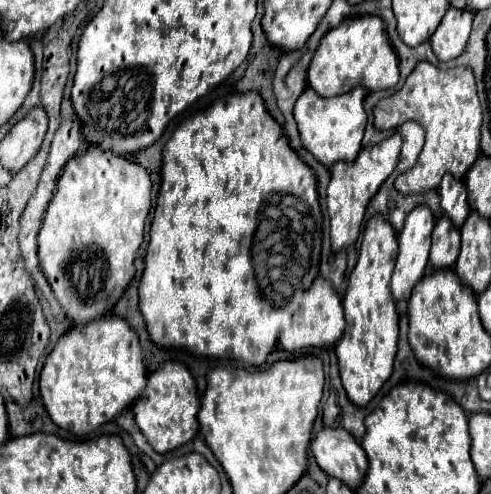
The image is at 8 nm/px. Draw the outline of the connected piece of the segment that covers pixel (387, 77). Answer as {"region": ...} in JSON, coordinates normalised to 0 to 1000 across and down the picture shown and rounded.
{"region":[[[770,32],[705,36],[688,57],[676,57],[640,105],[627,138],[627,166],[652,194],[684,194],[737,174],[754,186],[807,174],[815,158],[811,113],[790,85],[782,45]]]}

